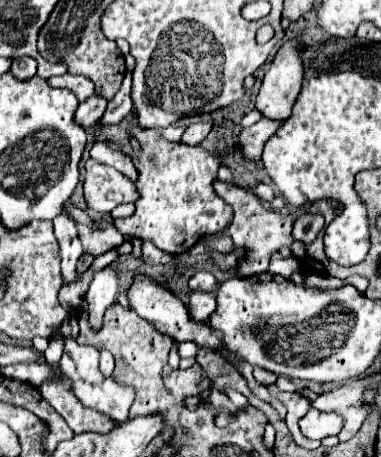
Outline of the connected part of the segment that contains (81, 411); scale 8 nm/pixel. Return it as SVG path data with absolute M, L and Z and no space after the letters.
M63 377L57 383L45 383L39 387L39 391L75 433L85 433L85 431L109 433L117 425L111 417L85 407L73 395L73 387L67 377Z

